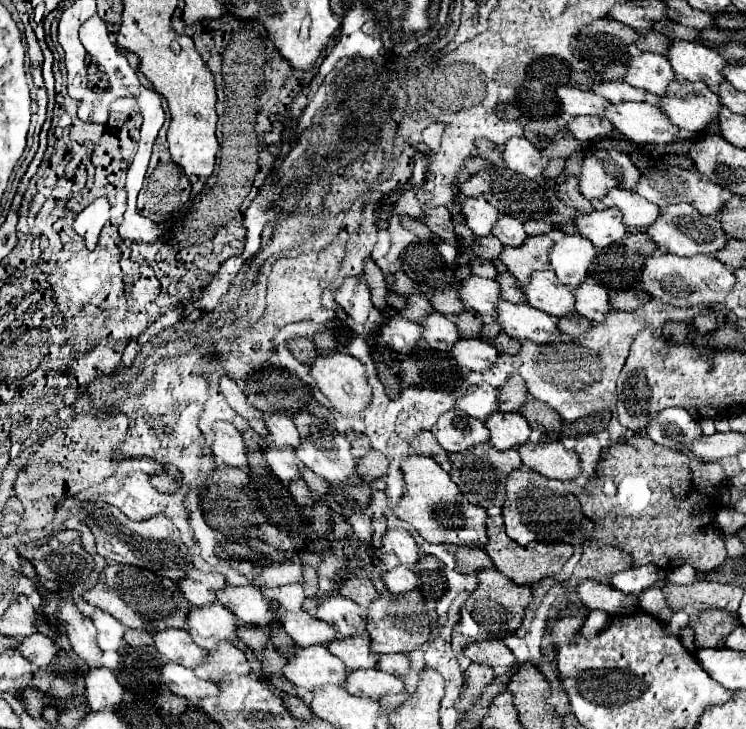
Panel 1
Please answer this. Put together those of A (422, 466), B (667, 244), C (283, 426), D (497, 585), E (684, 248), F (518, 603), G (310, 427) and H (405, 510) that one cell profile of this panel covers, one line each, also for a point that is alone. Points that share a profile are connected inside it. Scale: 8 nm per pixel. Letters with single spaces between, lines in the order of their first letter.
A H
B E
C
D F
G

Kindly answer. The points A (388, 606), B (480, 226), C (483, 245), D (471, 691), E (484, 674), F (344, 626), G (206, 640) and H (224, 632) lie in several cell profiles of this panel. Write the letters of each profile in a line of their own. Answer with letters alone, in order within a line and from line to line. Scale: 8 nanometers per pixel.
A
B
C
D E
F
G H

